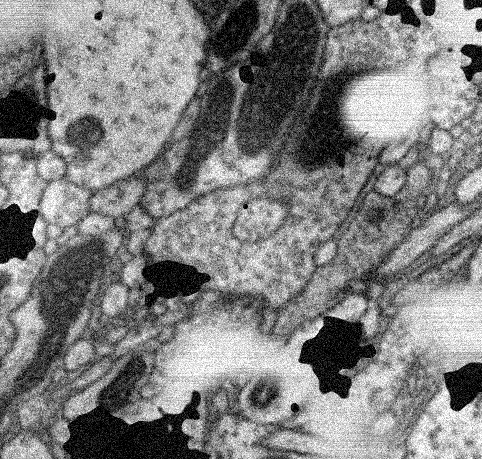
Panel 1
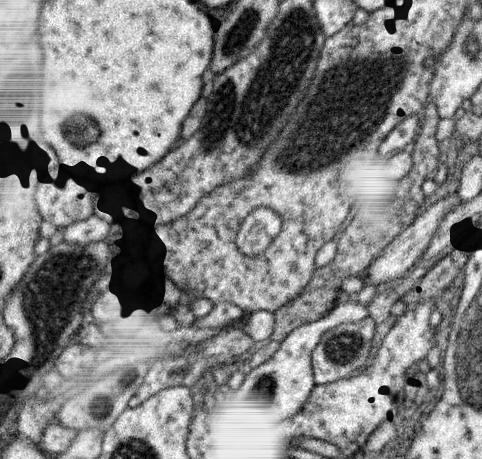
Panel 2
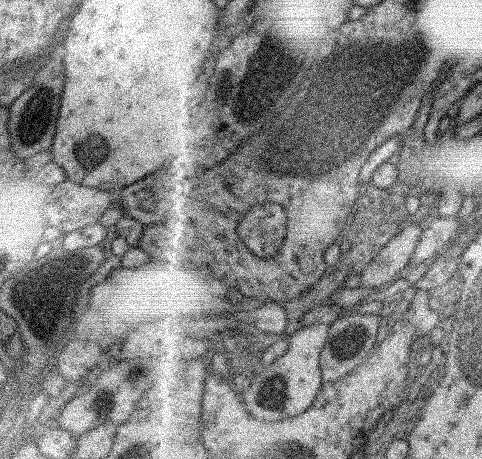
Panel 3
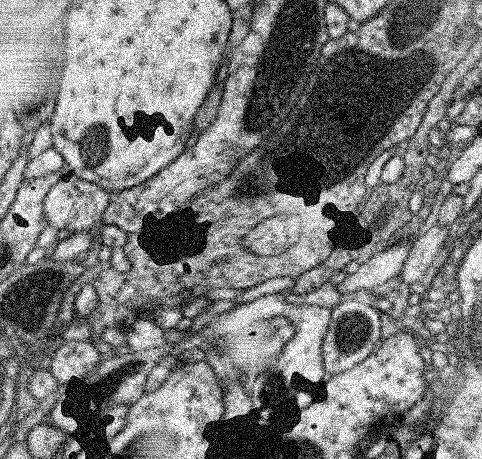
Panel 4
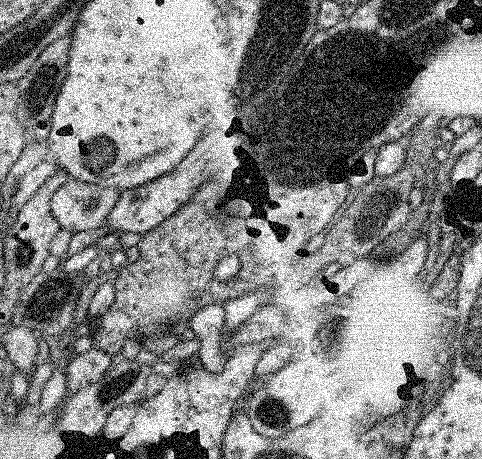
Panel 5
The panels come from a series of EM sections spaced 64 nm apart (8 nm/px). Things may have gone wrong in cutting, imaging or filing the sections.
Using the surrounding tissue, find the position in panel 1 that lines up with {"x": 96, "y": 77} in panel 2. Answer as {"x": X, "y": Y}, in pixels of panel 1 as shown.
{"x": 102, "y": 82}

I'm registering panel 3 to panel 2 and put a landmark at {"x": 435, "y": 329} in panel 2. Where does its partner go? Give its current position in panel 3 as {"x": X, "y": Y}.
{"x": 438, "y": 309}

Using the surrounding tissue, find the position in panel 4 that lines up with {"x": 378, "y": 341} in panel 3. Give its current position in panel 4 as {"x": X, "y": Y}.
{"x": 384, "y": 337}

